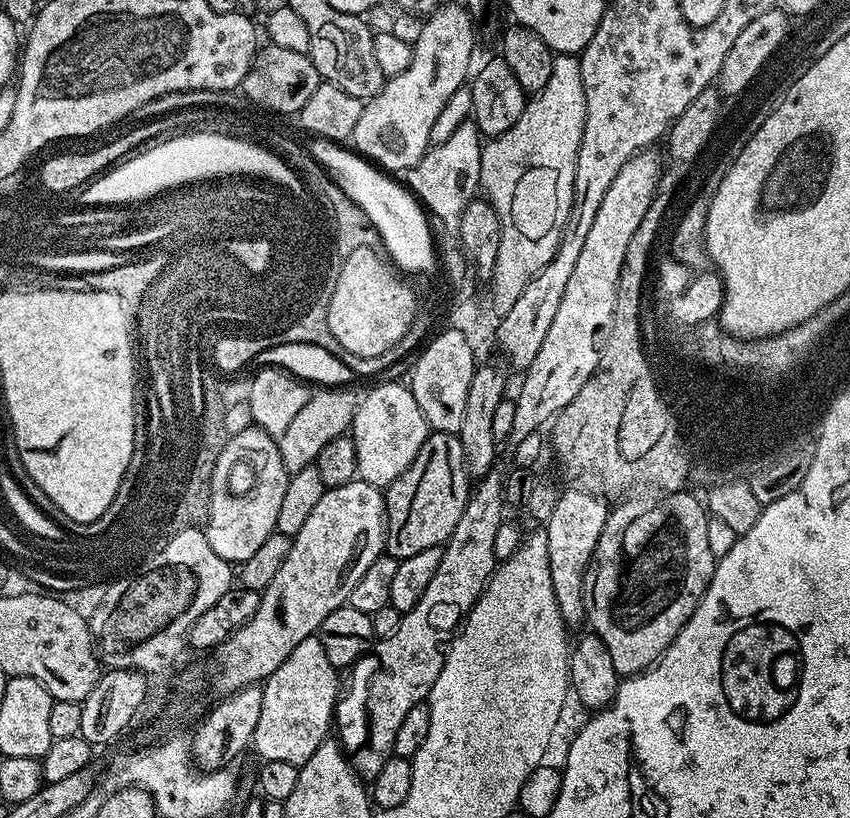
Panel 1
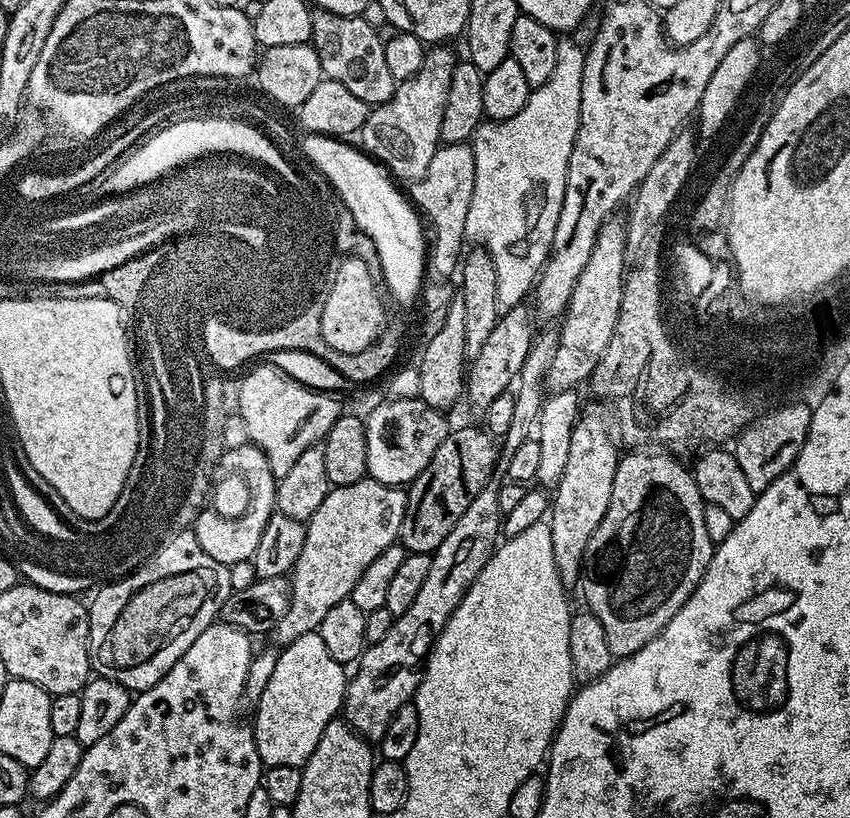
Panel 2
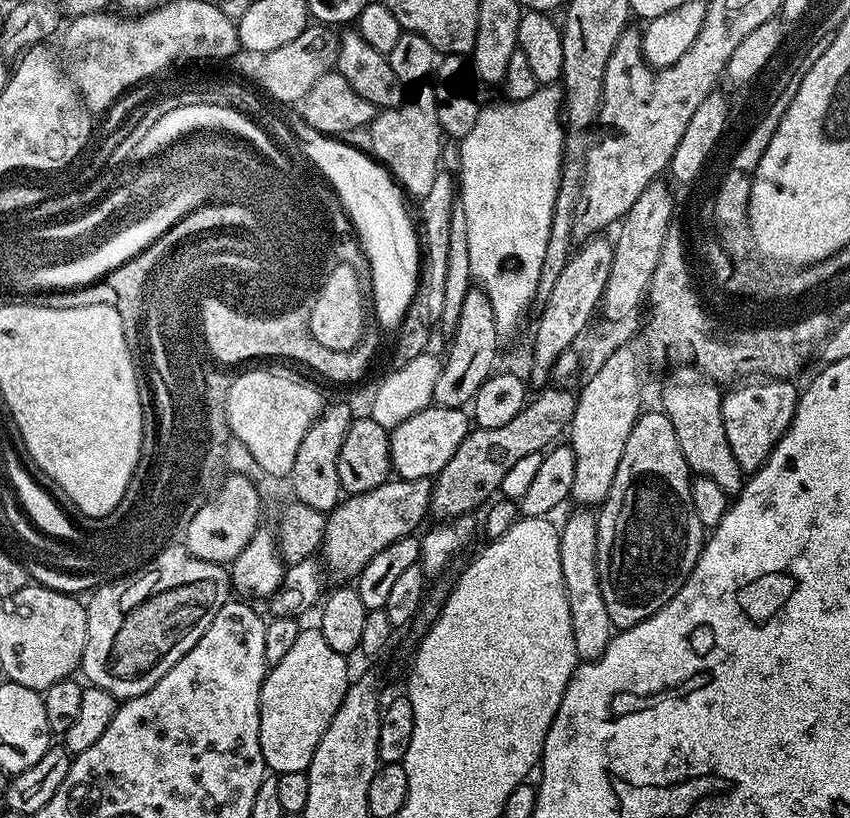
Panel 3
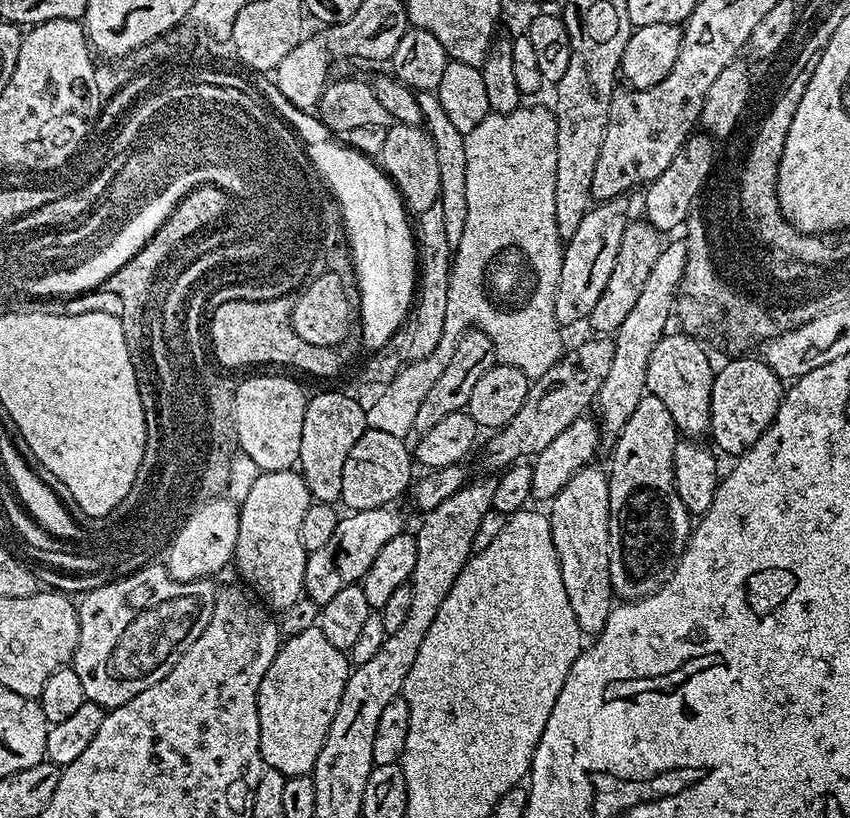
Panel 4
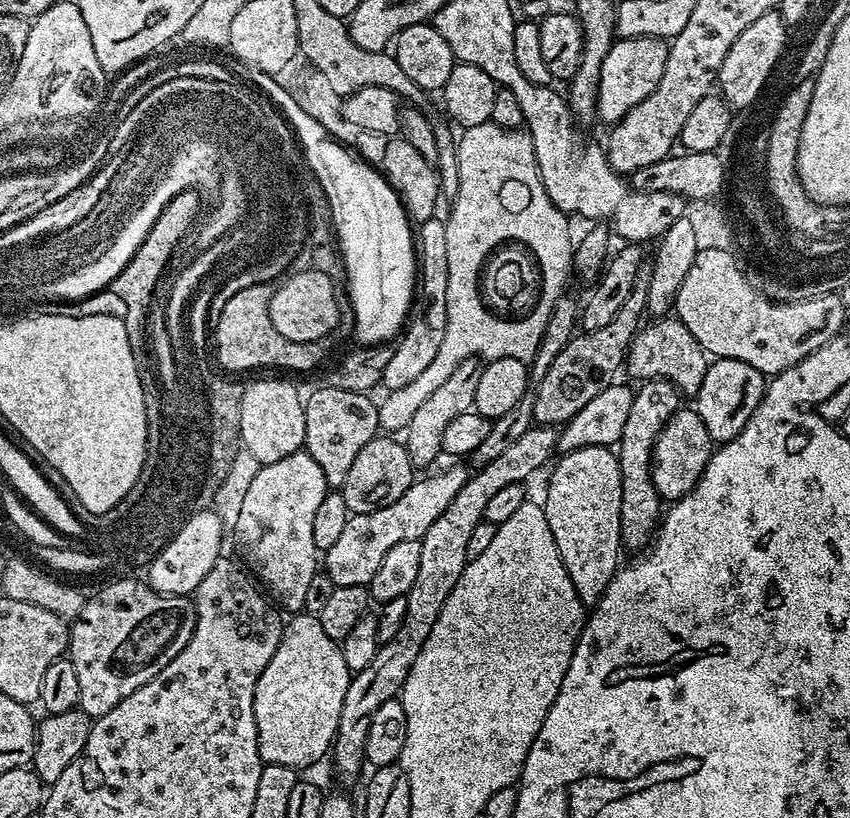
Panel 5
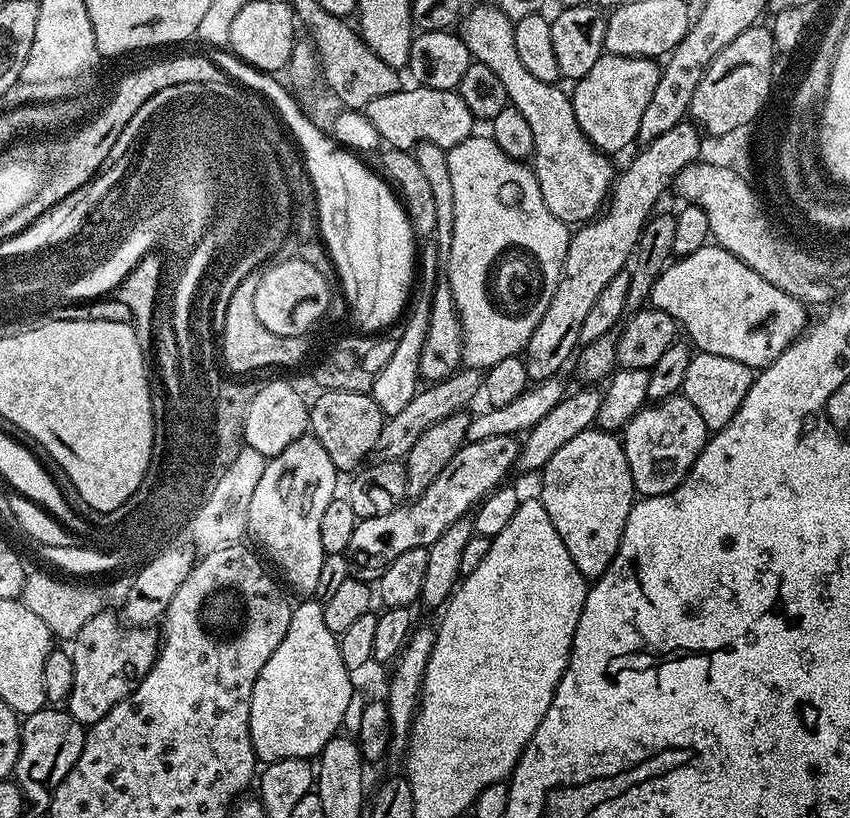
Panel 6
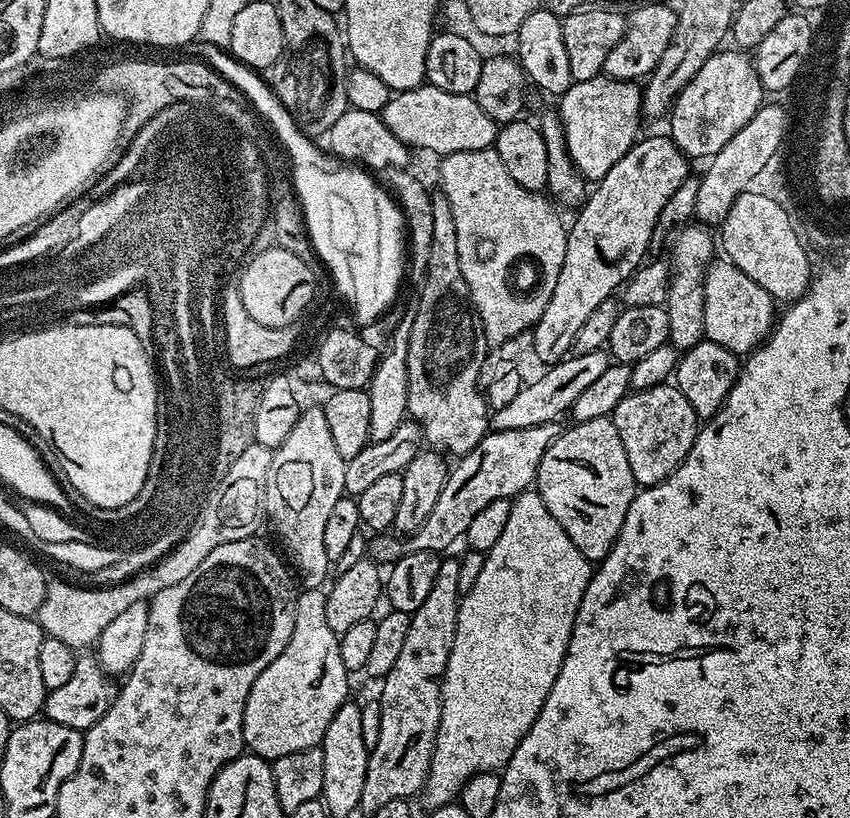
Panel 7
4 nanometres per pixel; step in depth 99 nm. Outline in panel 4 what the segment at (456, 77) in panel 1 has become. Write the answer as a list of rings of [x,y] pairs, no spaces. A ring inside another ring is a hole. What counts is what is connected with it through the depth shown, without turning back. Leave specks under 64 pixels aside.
[[[393,123],[383,136],[378,164],[384,175],[396,185],[404,207],[412,214],[430,210],[430,206],[434,206],[440,199],[438,154],[434,154],[434,142],[430,134],[420,124]]]

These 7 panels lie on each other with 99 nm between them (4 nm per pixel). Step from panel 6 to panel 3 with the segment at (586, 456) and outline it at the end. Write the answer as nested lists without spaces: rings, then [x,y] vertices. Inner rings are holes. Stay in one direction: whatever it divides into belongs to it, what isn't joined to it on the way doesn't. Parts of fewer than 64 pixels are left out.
[[[576,510],[560,528],[560,557],[562,578],[566,586],[566,598],[570,602],[570,626],[574,626],[574,650],[581,661],[599,660],[610,646],[614,629],[610,622],[610,610],[602,602],[602,590],[598,582],[596,555],[598,554],[597,517],[588,510]]]

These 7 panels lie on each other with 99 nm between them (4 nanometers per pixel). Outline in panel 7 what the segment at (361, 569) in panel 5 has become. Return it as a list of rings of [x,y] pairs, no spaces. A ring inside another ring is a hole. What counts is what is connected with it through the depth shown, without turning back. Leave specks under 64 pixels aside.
[[[556,422],[530,426],[526,430],[489,431],[478,442],[478,446],[474,446],[474,450],[459,457],[451,465],[448,481],[442,486],[442,494],[438,494],[438,503],[434,510],[430,510],[430,518],[422,522],[422,526],[413,536],[407,537],[408,545],[404,545],[403,539],[391,540],[391,535],[381,535],[377,539],[380,541],[376,544],[375,559],[380,562],[394,561],[404,555],[406,548],[409,552],[447,553],[444,551],[455,540],[464,540],[470,521],[483,508],[490,506],[490,502],[512,500],[533,487],[536,471],[542,462],[542,454],[546,454],[546,450],[561,431],[561,425]]]

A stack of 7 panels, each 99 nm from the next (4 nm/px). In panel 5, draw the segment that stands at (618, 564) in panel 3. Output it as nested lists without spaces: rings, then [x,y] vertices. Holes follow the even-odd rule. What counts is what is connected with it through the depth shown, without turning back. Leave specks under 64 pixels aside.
[[[645,380],[635,389],[630,414],[626,417],[626,427],[622,429],[622,438],[618,445],[622,470],[620,543],[625,549],[647,549],[662,519],[662,501],[654,490],[652,481],[652,451],[662,426],[666,426],[666,422],[681,404],[682,394],[669,380]]]

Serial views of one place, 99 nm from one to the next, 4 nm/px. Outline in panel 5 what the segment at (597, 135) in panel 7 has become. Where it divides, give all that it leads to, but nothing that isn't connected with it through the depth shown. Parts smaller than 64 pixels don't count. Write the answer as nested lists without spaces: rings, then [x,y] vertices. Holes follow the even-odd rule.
[[[619,38],[613,40],[606,59],[602,62],[602,70],[596,87],[596,114],[608,126],[617,124],[627,112],[634,110],[642,98],[646,98],[662,82],[662,74],[666,70],[669,41],[658,38]]]

